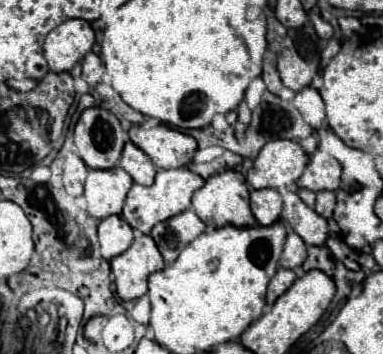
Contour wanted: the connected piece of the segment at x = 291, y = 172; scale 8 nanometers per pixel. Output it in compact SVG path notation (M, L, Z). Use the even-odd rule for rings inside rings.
M277 138L267 142L247 172L253 188L293 186L309 162L307 152L293 140Z

